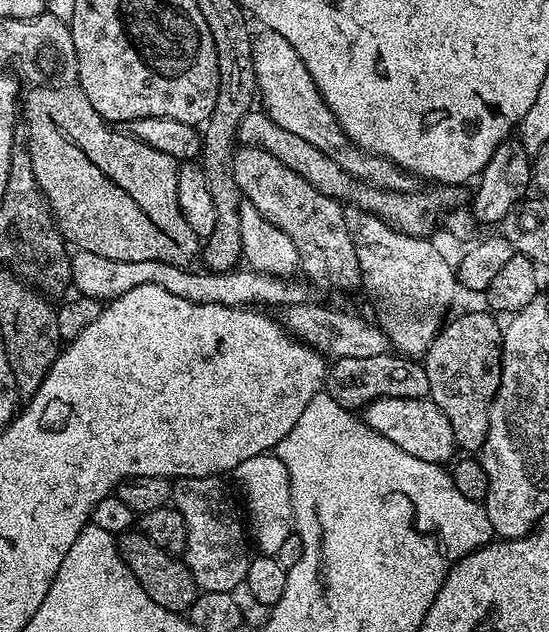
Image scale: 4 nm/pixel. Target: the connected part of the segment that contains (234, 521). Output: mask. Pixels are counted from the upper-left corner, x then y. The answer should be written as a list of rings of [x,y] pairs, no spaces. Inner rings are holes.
[[[219,477],[184,478],[184,494],[180,494],[180,505],[176,507],[186,520],[186,548],[182,561],[192,573],[197,587],[203,592],[226,592],[230,594],[236,584],[242,584],[248,571],[250,542],[246,537],[246,526],[242,521],[241,511],[232,503],[228,490]]]

